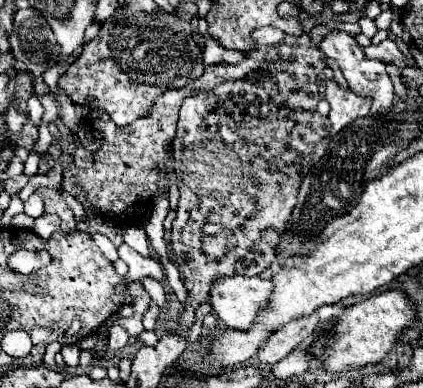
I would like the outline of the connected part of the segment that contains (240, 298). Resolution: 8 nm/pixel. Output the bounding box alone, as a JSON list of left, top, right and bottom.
[209,276,271,330]

